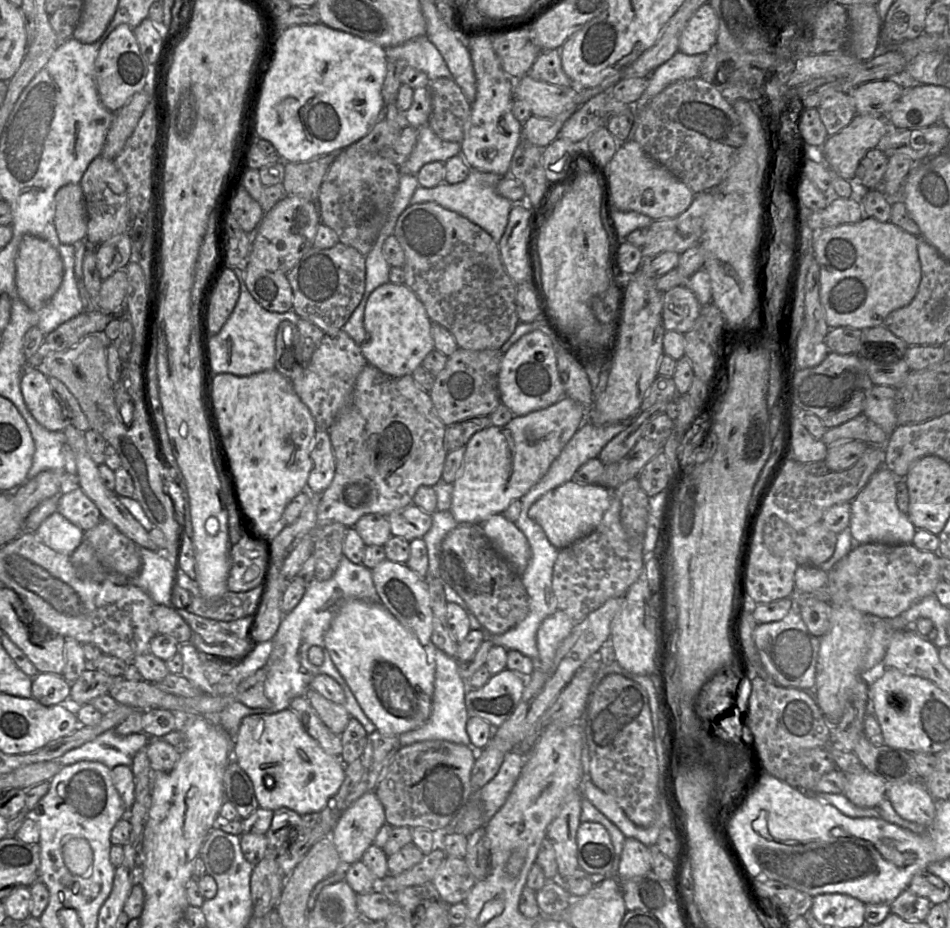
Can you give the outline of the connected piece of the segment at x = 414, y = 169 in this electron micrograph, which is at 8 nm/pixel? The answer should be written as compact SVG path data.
M427 124L418 128L416 145L409 158L399 166L402 174L417 176L420 169L430 162L447 162L450 158L459 155L461 144L449 142L439 138Z

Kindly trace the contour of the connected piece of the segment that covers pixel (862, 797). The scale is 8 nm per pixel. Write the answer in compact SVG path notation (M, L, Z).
M866 770L859 774L846 774L844 795L856 806L870 808L886 797L888 785L880 777Z

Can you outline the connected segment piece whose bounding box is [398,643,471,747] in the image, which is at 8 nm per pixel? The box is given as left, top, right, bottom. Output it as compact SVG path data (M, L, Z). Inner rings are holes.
M433 643L424 646L431 655L435 664L434 693L432 698L432 711L429 720L422 727L400 734L399 741L402 747L427 740L445 740L457 744L471 746L471 740L466 731L469 718L465 695L468 690L467 681L458 673L458 660L448 656Z

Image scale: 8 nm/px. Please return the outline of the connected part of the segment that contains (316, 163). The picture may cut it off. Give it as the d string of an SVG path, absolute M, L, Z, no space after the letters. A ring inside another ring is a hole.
M337 154L322 155L307 162L287 162L282 183L286 195L296 195L317 204L320 186Z

